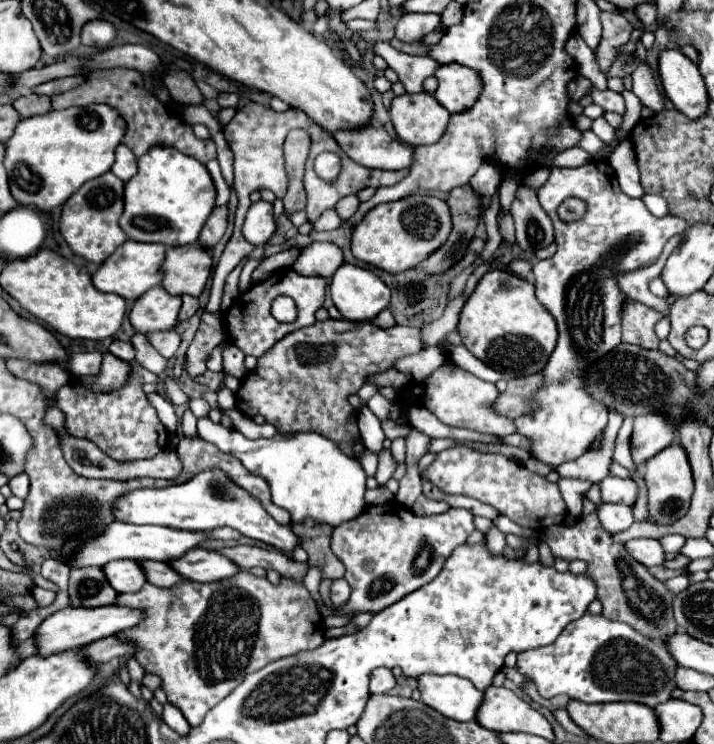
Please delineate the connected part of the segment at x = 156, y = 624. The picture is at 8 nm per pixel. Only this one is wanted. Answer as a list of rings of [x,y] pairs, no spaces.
[[[240,573],[232,579],[222,579],[216,583],[180,583],[180,587],[172,589],[146,583],[146,587],[138,593],[118,595],[116,603],[124,603],[126,607],[144,607],[144,611],[148,611],[148,619],[144,619],[140,627],[132,627],[132,631],[118,635],[138,643],[138,663],[146,669],[146,673],[162,679],[162,689],[166,691],[168,703],[178,707],[192,727],[200,725],[204,715],[228,693],[232,693],[248,673],[254,673],[280,657],[314,649],[324,643],[324,619],[316,611],[316,601],[302,583],[292,583],[290,579],[282,579],[278,587],[268,579],[254,577],[252,573]]]

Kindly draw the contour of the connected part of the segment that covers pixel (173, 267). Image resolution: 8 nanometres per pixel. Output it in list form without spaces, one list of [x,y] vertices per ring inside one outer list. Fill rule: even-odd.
[[[192,243],[192,247],[168,247],[162,265],[162,287],[174,297],[198,297],[206,285],[210,267],[210,251],[198,243]]]

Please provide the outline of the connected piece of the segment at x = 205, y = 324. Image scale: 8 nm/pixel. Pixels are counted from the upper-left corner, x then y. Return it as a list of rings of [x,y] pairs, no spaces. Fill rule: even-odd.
[[[204,311],[200,317],[200,327],[196,331],[194,341],[190,343],[186,353],[185,370],[195,378],[206,371],[206,359],[216,345],[228,339],[226,321],[220,313]]]

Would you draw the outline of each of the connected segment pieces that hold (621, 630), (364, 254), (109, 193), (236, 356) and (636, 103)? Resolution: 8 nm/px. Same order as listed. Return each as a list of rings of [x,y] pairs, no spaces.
[[[590,613],[568,623],[552,645],[518,653],[516,667],[536,683],[544,699],[564,693],[584,703],[636,701],[656,707],[668,701],[676,689],[676,661],[664,645],[640,635],[626,623]]]
[[[412,195],[408,199],[382,203],[370,209],[352,231],[352,255],[388,273],[402,273],[426,261],[444,245],[450,235],[448,205],[430,195]]]
[[[104,173],[96,179],[86,181],[62,207],[60,215],[60,233],[70,245],[74,255],[84,257],[88,263],[102,265],[112,251],[126,241],[126,235],[118,227],[118,219],[124,209],[124,181],[114,173]]]
[[[230,345],[224,349],[224,373],[236,377],[236,379],[244,379],[244,375],[248,373],[246,365],[244,365],[244,353],[236,347]]]
[[[622,91],[624,99],[626,99],[626,115],[624,115],[624,123],[622,123],[622,129],[616,133],[618,139],[626,139],[626,135],[632,131],[632,127],[636,125],[636,121],[640,119],[640,111],[644,107],[644,103],[632,93],[632,91]]]

